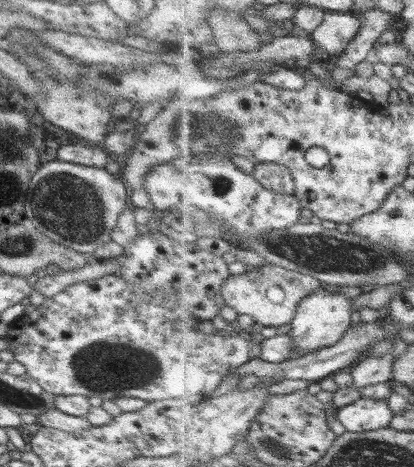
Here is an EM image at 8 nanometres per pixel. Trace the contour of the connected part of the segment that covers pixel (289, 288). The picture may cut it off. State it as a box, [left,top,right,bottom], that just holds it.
[220,263,319,328]

